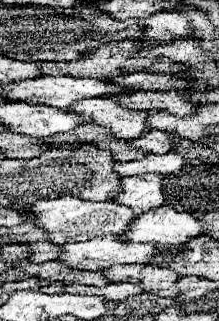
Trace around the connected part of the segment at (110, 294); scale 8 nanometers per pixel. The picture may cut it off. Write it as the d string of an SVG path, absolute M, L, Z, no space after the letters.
M109 283L103 287L85 287L85 285L73 285L73 289L65 289L63 293L73 293L73 295L93 295L93 297L101 297L105 301L125 301L133 295L143 293L137 285L133 287L131 283Z

